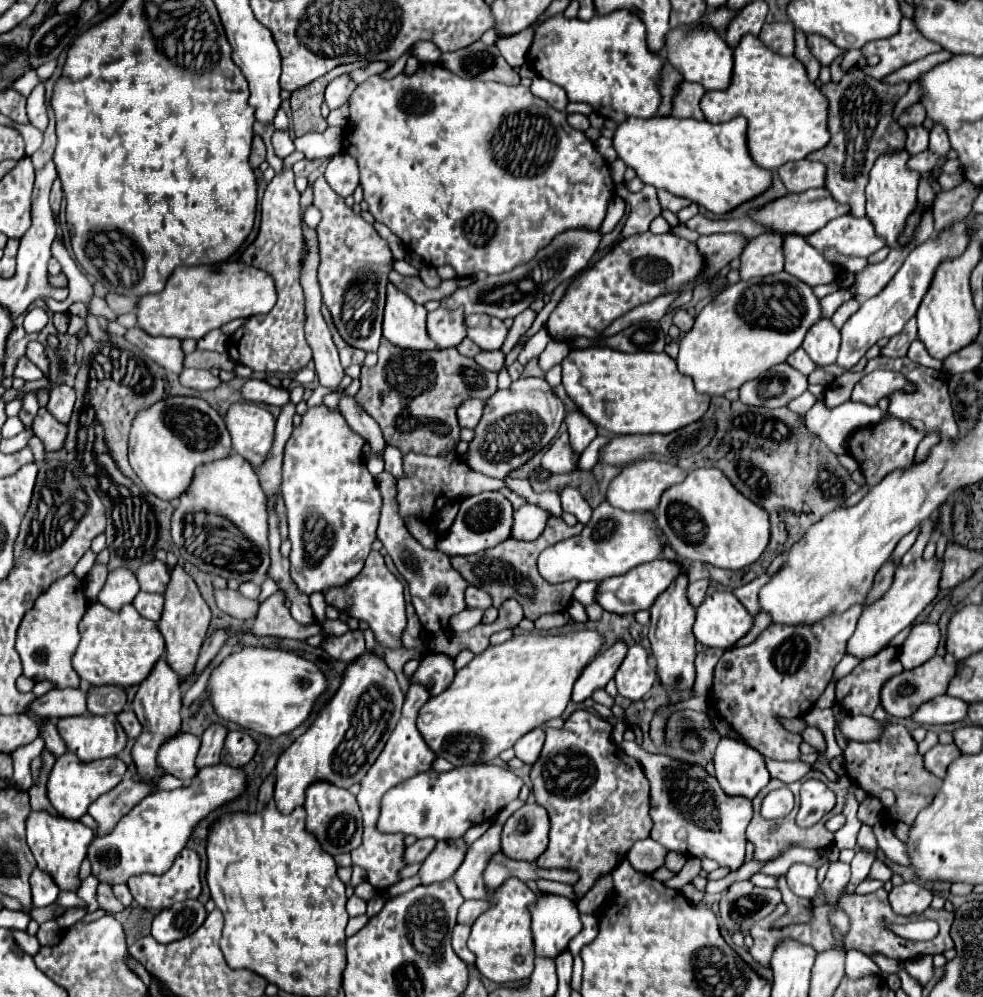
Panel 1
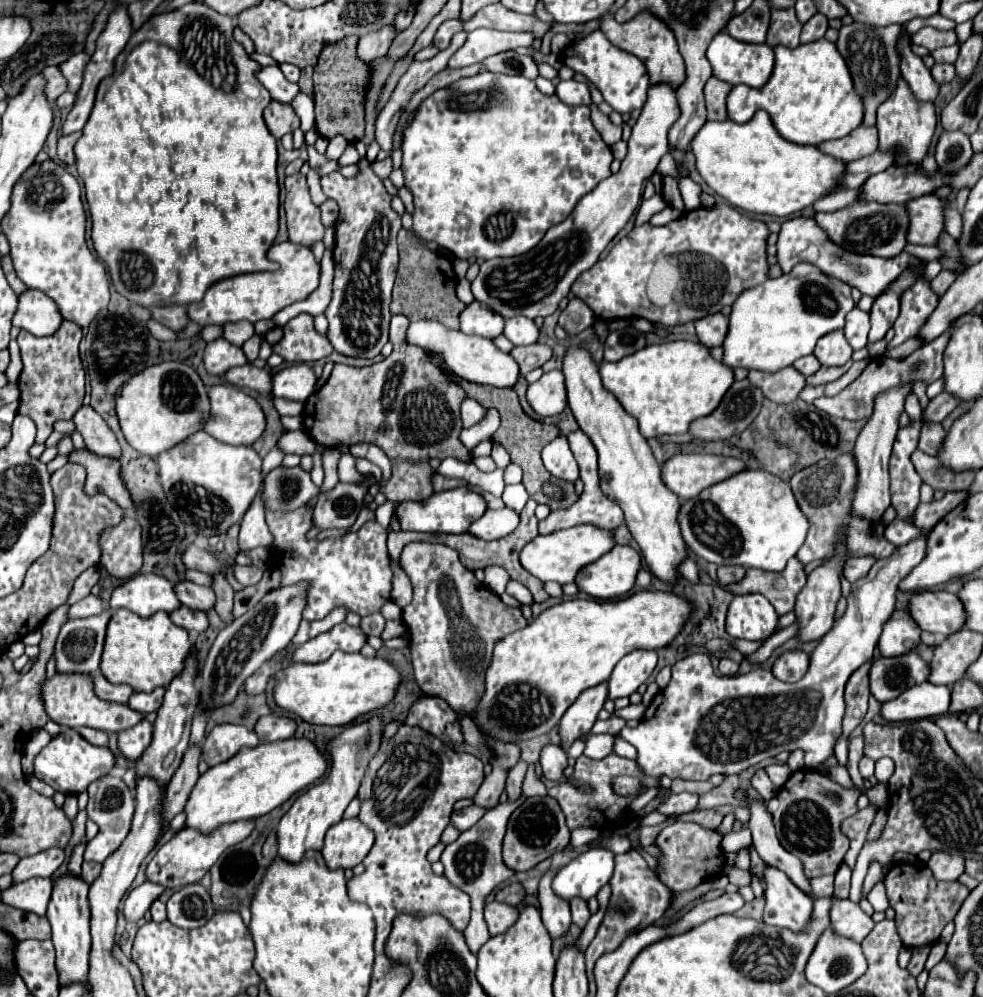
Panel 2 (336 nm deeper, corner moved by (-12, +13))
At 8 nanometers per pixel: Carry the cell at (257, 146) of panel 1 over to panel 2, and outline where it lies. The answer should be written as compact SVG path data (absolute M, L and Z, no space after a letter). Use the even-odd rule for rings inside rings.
M271 101L263 113L265 123L269 127L269 133L275 139L281 139L285 133L291 133L293 129L299 127L299 117L293 111L291 105L283 105L277 101Z

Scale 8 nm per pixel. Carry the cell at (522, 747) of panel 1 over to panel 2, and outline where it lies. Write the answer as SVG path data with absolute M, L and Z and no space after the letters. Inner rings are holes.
M549 743L541 749L541 757L539 757L543 775L549 781L561 781L563 779L563 769L567 767L567 753L561 745L557 743Z

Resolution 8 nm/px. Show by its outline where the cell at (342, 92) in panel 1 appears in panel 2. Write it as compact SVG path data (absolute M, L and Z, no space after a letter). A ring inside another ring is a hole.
M387 25L387 27L381 27L379 31L375 33L367 33L359 39L359 45L357 45L357 55L361 61L365 63L371 63L379 57L385 57L391 41L395 39L395 27L393 25Z

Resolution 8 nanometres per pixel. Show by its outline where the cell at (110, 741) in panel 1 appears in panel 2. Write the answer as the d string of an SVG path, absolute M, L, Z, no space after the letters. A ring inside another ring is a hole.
M57 673L53 679L47 679L43 683L43 699L45 699L47 715L55 723L65 725L65 727L73 727L73 729L93 727L93 729L101 729L101 731L117 731L119 733L123 729L133 727L135 723L139 723L143 719L143 715L133 711L129 705L99 699L93 693L91 677L83 677L83 675L61 675L61 673Z

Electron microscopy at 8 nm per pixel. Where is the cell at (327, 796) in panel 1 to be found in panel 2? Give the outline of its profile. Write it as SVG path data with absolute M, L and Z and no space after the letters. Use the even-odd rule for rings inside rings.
M341 819L325 835L321 855L329 869L353 869L375 843L375 833L359 819Z

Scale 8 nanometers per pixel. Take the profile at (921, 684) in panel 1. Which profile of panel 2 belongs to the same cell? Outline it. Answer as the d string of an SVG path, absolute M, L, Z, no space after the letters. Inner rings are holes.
M915 651L899 657L881 657L873 661L869 671L871 693L877 701L885 703L897 699L903 691L927 681L927 675L929 661L925 661Z

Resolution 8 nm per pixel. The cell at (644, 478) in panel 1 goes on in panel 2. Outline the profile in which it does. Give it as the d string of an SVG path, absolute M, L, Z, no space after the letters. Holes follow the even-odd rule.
M677 453L661 467L663 483L679 497L691 499L701 489L719 483L745 469L745 463L735 457L719 457L707 453Z

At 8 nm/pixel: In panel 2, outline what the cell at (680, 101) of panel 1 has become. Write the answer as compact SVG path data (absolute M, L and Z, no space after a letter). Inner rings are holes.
M711 77L705 85L705 103L707 103L707 119L725 121L727 109L725 109L725 97L731 91L729 83L723 83L717 77Z

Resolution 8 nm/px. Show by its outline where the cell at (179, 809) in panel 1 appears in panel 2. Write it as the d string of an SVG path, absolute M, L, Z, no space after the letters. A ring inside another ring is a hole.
M287 739L275 743L259 743L249 749L243 747L229 761L211 767L199 777L185 803L185 827L197 829L199 833L211 833L223 823L257 819L283 801L287 801L297 791L313 785L325 773L325 757L307 739Z

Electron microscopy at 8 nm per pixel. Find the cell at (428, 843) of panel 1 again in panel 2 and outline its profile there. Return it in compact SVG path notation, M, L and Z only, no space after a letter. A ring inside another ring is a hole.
M469 805L461 811L453 811L451 815L451 825L459 831L465 831L469 827L473 827L481 817L485 815L485 809L483 807L475 807L475 805Z

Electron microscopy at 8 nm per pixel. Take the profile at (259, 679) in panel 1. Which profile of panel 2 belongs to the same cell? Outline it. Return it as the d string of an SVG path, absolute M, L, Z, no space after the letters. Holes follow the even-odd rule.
M335 651L321 663L293 661L283 669L283 673L285 679L277 679L273 687L275 703L313 725L347 725L359 715L387 705L399 685L399 673L385 659L369 659L361 653L345 651Z

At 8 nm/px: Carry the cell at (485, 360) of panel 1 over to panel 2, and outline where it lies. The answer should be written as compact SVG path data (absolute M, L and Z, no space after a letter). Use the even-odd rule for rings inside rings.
M541 343L525 345L525 347L513 347L509 355L517 361L521 375L527 375L535 367L541 367L551 357L551 347L541 345Z

